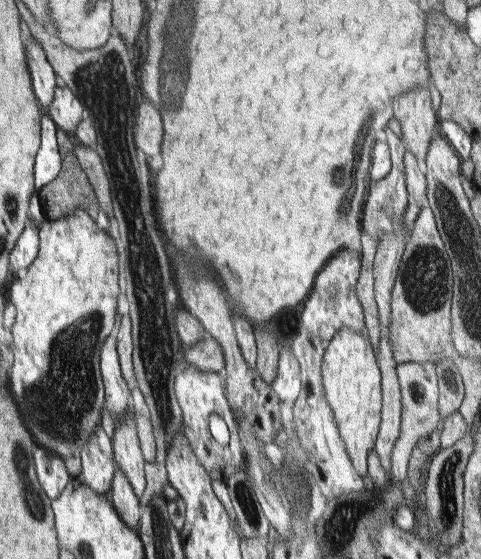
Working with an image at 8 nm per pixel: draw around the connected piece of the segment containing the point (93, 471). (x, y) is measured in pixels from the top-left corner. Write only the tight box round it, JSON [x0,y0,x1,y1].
[78,426,115,496]

